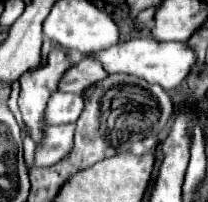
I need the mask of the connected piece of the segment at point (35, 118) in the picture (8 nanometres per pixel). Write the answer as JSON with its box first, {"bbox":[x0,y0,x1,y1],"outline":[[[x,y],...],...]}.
{"bbox":[19,49,71,145],"outline":[[[53,49],[49,59],[33,71],[27,71],[19,77],[19,111],[23,123],[29,127],[31,139],[35,145],[43,143],[45,137],[45,109],[51,93],[57,91],[57,85],[63,73],[71,67],[67,55],[61,49]]]}

